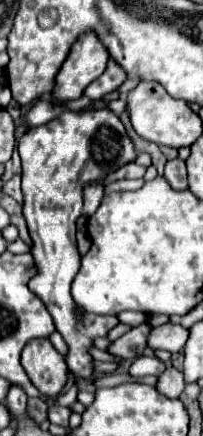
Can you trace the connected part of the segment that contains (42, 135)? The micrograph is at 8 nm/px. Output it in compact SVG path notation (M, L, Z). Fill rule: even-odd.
M106 107L82 115L66 111L46 125L30 127L20 137L18 151L22 161L23 215L32 237L30 253L38 269L28 287L42 299L54 319L56 331L68 345L66 363L72 377L90 379L94 375L94 359L90 355L94 337L106 337L120 321L118 317L82 311L70 295L70 283L80 269L76 219L82 213L82 189L90 181L104 179L124 163L134 161L136 151L120 119Z

